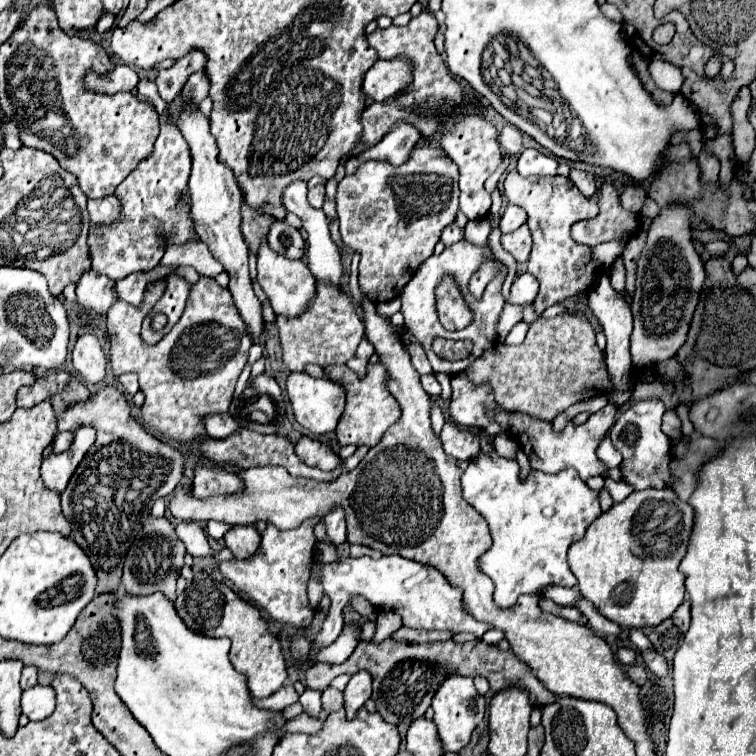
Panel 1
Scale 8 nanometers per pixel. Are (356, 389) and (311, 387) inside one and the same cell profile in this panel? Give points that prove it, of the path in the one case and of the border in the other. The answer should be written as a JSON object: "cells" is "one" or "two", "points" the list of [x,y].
{"cells":"two","points":[[335,431],[347,404],[347,394],[344,390],[344,387]]}

